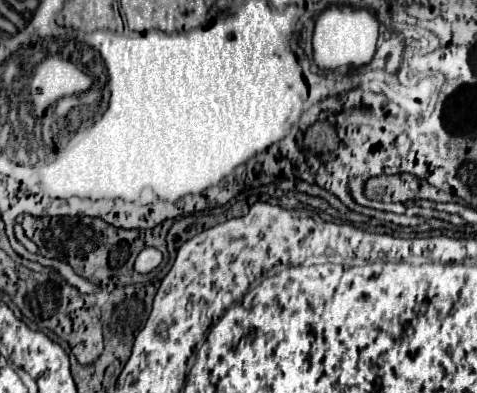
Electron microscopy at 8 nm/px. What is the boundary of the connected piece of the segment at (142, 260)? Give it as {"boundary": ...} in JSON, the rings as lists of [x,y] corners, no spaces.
{"boundary":[[[146,247],[136,257],[136,273],[150,273],[160,265],[160,261],[162,261],[162,253],[154,247]]]}

